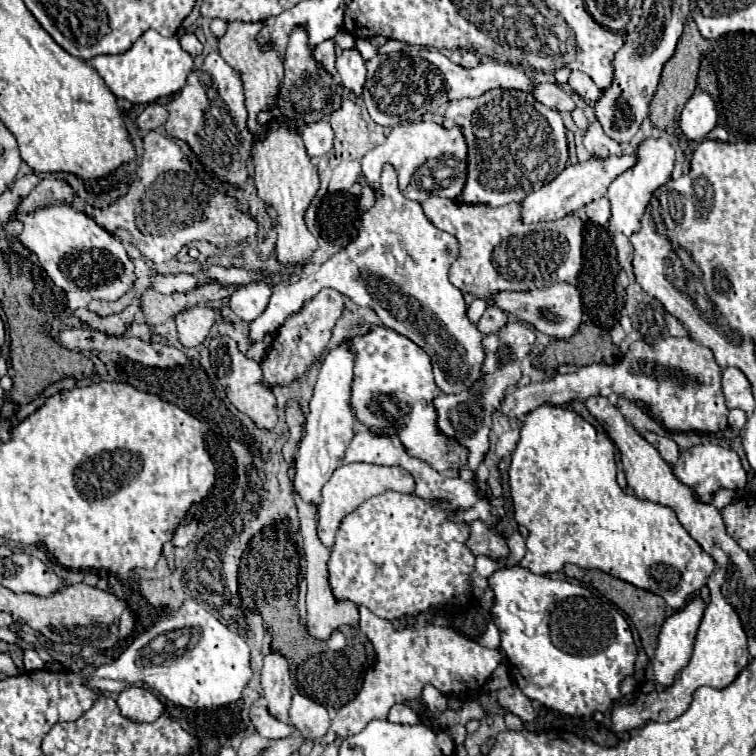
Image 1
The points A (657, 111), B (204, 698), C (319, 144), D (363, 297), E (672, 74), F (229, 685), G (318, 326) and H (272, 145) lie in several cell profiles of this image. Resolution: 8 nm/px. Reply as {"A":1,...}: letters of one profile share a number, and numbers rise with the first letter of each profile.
{"A":1,"B":2,"C":3,"D":4,"E":1,"F":2,"G":5,"H":6}

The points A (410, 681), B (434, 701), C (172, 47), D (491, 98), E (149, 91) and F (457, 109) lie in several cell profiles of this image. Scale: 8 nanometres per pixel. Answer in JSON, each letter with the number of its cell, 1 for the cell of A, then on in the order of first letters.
{"A":1,"B":2,"C":3,"D":4,"E":3,"F":4}

